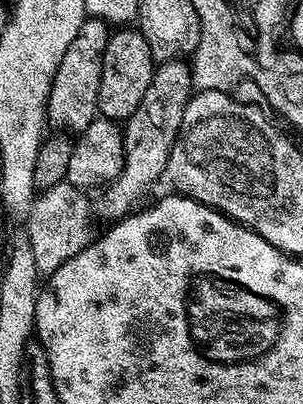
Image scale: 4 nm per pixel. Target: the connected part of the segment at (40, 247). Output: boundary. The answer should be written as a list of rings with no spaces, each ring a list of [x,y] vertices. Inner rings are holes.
[[[67,182],[43,189],[35,197],[26,215],[28,235],[26,241],[33,250],[34,262],[41,277],[47,278],[74,254],[78,254],[94,239],[92,216],[88,213],[88,200],[81,189]]]

